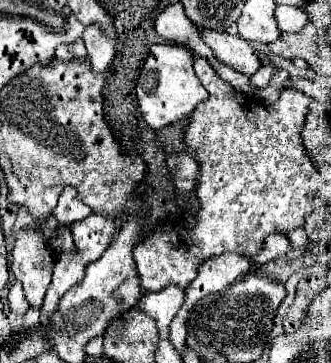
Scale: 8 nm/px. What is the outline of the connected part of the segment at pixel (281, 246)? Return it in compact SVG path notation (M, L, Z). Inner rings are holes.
M271 232L271 234L265 238L265 252L259 254L257 264L265 264L265 262L269 262L269 260L287 256L289 252L291 252L291 244L289 244L287 234L283 234L283 232Z

